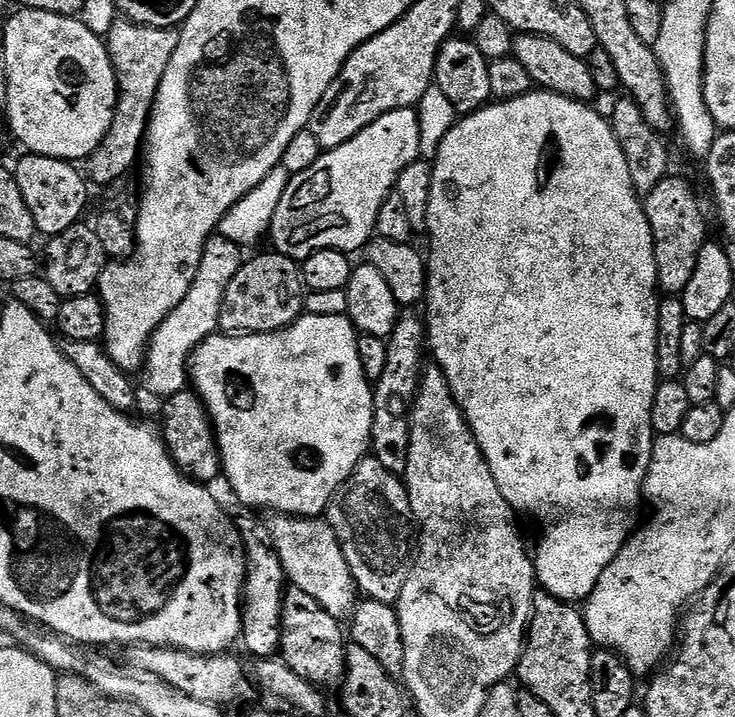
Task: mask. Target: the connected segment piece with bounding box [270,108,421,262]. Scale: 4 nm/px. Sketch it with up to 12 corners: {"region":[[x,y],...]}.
{"region":[[399,108],[289,179],[271,247],[359,253],[419,159]]}

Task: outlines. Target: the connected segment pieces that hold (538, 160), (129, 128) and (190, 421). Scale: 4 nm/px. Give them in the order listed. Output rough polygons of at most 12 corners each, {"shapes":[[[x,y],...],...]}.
{"shapes":[[[612,125],[442,138],[426,344],[539,587],[634,531],[658,270]],[[117,18],[106,37],[116,113],[79,161],[89,185],[142,156],[179,31]],[[195,391],[167,397],[162,435],[197,484],[222,476],[220,447]]]}

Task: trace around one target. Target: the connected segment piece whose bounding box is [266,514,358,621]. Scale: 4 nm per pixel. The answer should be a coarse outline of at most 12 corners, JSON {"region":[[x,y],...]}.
{"region":[[273,515],[266,524],[291,587],[334,619],[358,589],[327,519]]}

